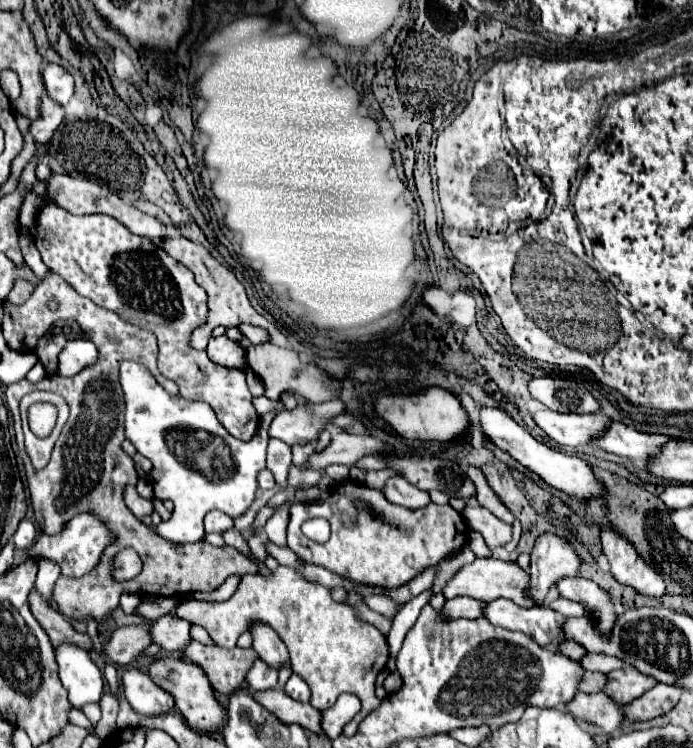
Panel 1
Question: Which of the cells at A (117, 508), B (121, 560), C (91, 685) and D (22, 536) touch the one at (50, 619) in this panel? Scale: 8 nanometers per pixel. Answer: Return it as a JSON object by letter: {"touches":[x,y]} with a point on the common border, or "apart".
{"A":{"touches":[60,612]},"B":"apart","C":{"touches":[73,644]},"D":"apart"}

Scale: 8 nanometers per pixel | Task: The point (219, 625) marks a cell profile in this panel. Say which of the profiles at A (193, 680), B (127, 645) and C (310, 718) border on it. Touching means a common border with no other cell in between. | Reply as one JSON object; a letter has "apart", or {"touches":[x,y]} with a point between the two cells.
{"A":"apart","B":"apart","C":{"touches":[314,706]}}

